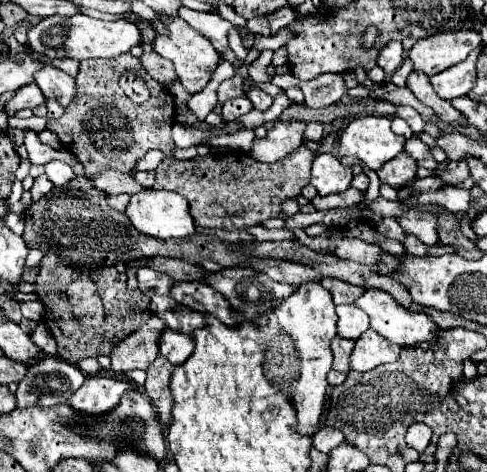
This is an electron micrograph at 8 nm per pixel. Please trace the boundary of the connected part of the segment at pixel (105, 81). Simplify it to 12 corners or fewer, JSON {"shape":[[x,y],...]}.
{"shape":[[129,52],[81,60],[77,96],[47,120],[89,174],[173,154],[171,94],[133,104]]}

